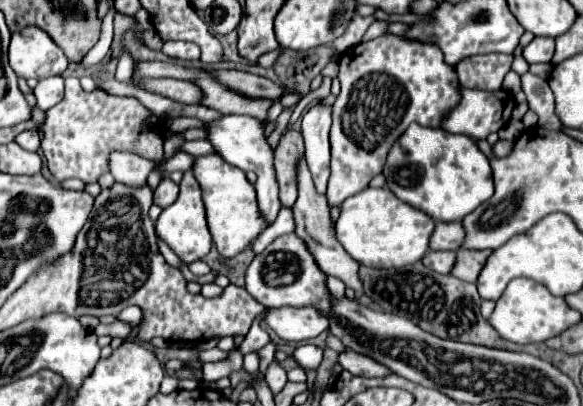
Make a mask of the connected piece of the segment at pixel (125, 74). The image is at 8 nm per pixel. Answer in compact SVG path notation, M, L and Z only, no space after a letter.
M123 52L119 56L119 64L117 64L117 74L115 76L119 76L121 82L127 82L131 78L131 74L133 74L131 70L133 70L133 58L127 52Z

